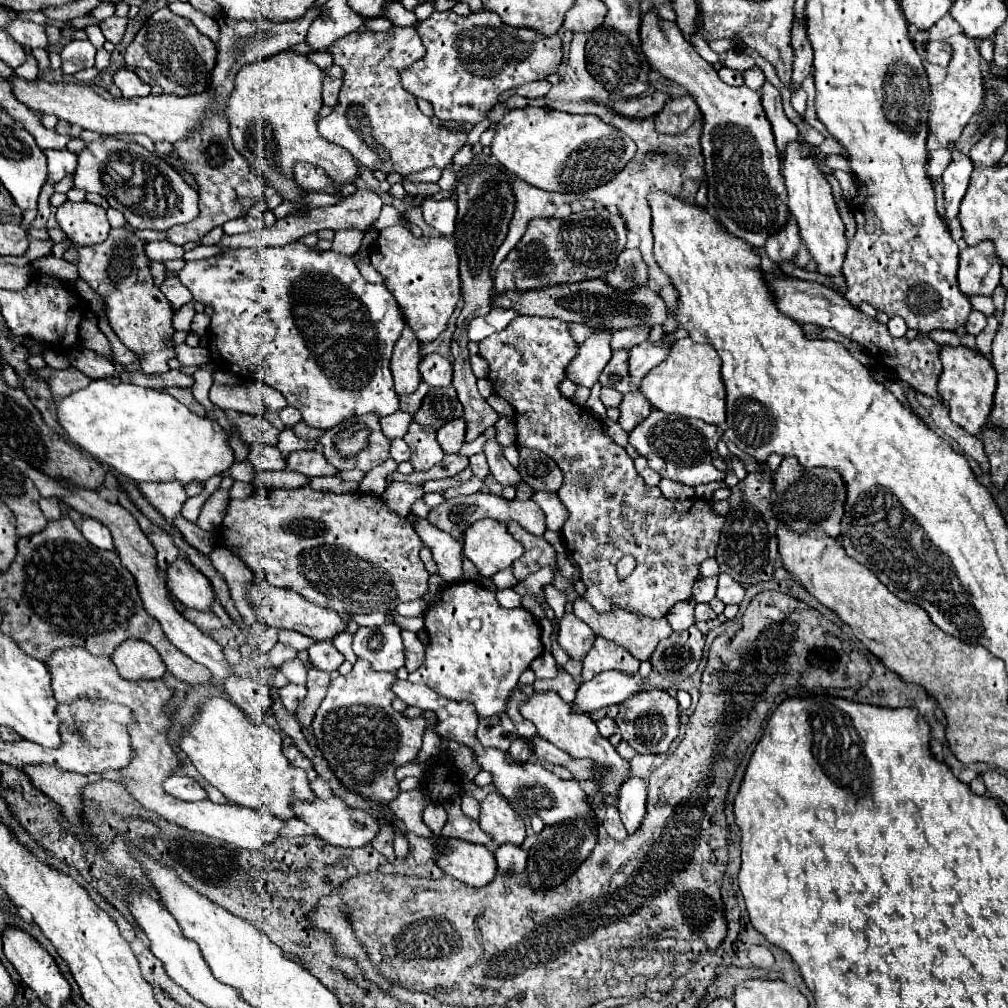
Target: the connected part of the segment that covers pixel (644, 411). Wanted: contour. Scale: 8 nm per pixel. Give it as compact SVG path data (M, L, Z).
M634 390L630 394L624 396L622 404L620 404L620 418L618 424L622 426L624 432L632 432L634 426L638 426L638 422L642 422L648 414L650 414L650 402L646 402L646 398L642 398L640 390Z

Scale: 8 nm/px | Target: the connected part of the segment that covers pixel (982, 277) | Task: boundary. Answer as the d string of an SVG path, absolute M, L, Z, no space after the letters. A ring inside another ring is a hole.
M992 240L960 252L958 284L966 296L990 296L1000 282L1000 258Z

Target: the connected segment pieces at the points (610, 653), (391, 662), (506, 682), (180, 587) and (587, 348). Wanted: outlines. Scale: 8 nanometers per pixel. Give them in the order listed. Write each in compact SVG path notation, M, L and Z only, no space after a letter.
M596 638L592 650L586 654L584 664L582 664L582 680L590 680L596 674L606 672L606 670L636 674L638 666L640 666L640 660L630 656L630 652L622 650L620 646L614 646L612 642Z
M392 622L378 628L358 628L352 650L358 658L368 660L378 672L396 672L404 666L400 628Z
M472 580L450 584L424 614L430 646L424 666L410 672L410 682L420 682L451 700L474 704L480 718L504 712L518 678L530 662L544 652L540 622L522 608L502 608L494 592Z
M178 560L174 562L174 566L170 566L170 570L166 570L166 582L168 582L168 590L170 594L180 600L186 608L190 610L198 610L198 612L212 612L212 604L216 602L216 596L214 596L214 590L210 586L210 582L206 580L204 574L200 574L190 562L186 560Z
M598 330L598 336L588 338L584 344L580 344L578 356L566 368L566 378L578 386L592 388L610 358L610 334Z

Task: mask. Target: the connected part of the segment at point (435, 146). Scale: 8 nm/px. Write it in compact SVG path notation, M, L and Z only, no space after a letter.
M392 26L388 32L350 32L346 38L334 42L328 52L332 54L334 64L342 66L346 72L338 104L330 116L318 122L318 130L328 142L346 148L368 170L382 170L384 174L398 172L406 176L410 170L418 172L430 166L444 170L452 164L452 156L466 144L466 132L448 132L446 128L432 126L430 118L418 110L416 98L402 88L398 78L398 70L406 68L410 62L422 58L424 54L424 46L418 34L414 34L412 26Z

